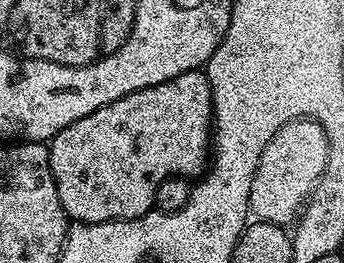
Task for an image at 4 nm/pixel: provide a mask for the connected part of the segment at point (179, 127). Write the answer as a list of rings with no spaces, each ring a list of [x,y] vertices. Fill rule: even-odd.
[[[200,70],[182,72],[182,76],[174,76],[174,80],[166,80],[162,84],[154,84],[150,88],[142,88],[138,92],[130,92],[94,112],[90,116],[82,116],[82,120],[74,120],[62,132],[58,132],[50,140],[48,155],[50,156],[50,168],[54,176],[54,184],[58,188],[58,200],[62,204],[64,213],[73,223],[77,222],[117,222],[118,220],[130,220],[141,218],[143,214],[153,209],[158,192],[158,184],[167,178],[195,179],[203,175],[210,162],[210,143],[213,136],[212,128],[212,86],[208,83],[207,73]]]

